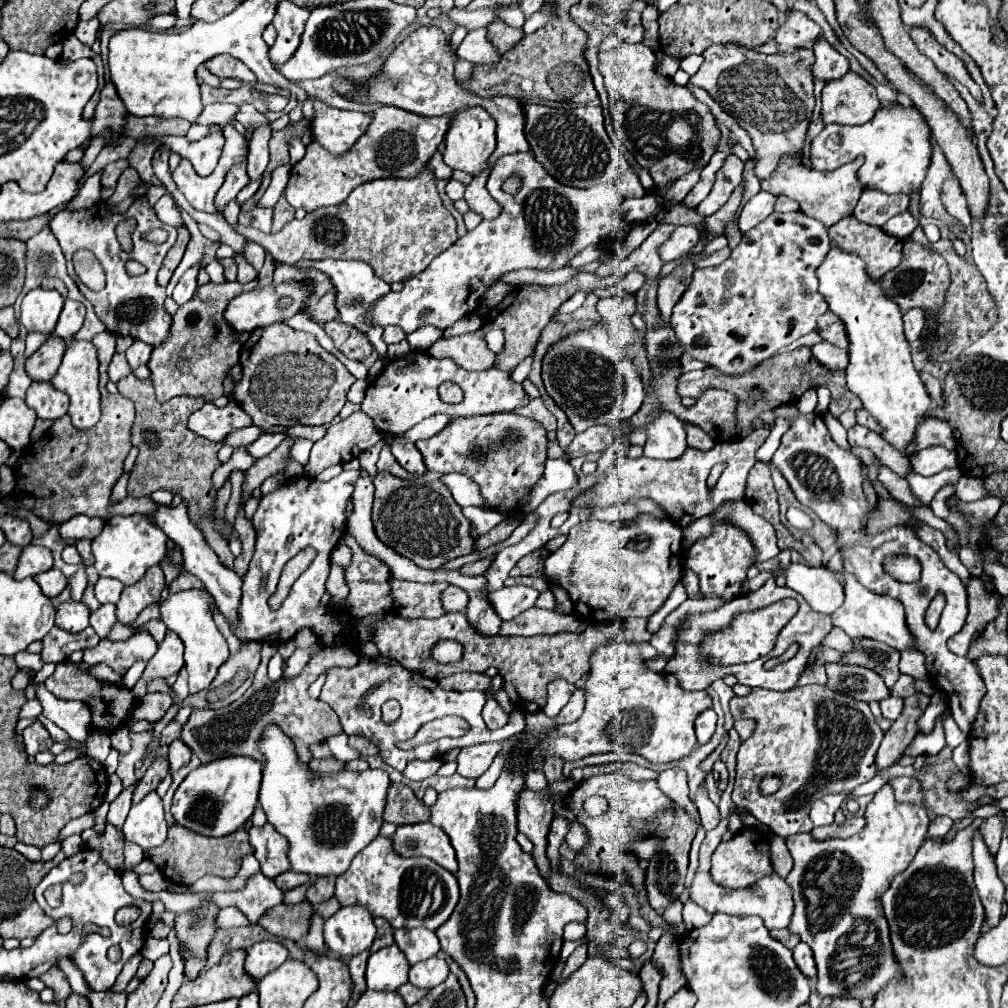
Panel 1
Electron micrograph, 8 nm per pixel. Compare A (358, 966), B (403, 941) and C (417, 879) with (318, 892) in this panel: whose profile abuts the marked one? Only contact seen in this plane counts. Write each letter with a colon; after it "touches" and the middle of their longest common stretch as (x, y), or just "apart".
A: apart
B: apart
C: touches (334, 886)

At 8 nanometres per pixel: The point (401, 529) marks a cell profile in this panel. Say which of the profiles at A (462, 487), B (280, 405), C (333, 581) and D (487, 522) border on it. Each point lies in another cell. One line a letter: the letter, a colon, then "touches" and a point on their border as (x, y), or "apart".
A: touches (449, 491)
B: apart
C: apart
D: touches (466, 517)

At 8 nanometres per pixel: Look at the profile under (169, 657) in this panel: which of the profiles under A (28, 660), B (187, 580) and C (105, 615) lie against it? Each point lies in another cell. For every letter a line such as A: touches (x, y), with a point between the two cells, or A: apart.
A: apart
B: apart
C: apart

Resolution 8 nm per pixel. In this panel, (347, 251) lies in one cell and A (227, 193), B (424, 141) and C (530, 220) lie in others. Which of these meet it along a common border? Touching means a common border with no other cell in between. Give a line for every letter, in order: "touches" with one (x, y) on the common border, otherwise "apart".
A: apart
B: touches (364, 183)
C: touches (432, 261)

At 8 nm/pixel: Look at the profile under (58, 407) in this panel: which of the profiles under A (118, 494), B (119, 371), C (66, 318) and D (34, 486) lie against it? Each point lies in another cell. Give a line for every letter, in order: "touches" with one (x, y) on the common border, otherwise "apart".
A: apart
B: apart
C: apart
D: touches (60, 417)

